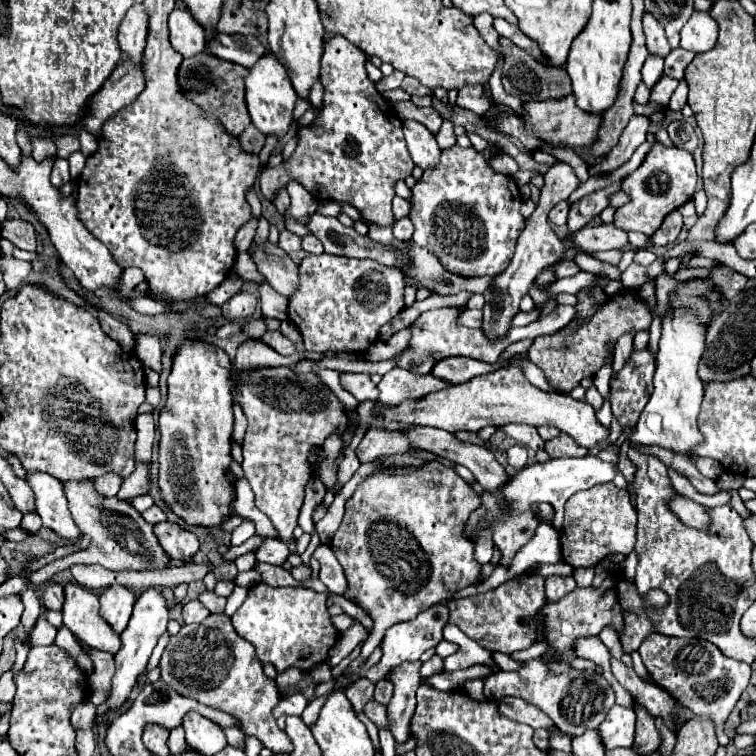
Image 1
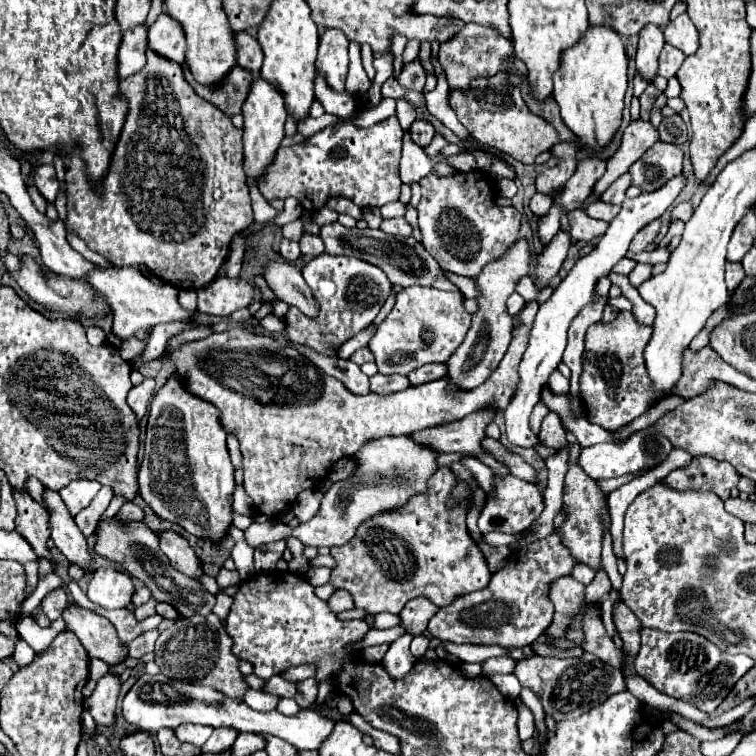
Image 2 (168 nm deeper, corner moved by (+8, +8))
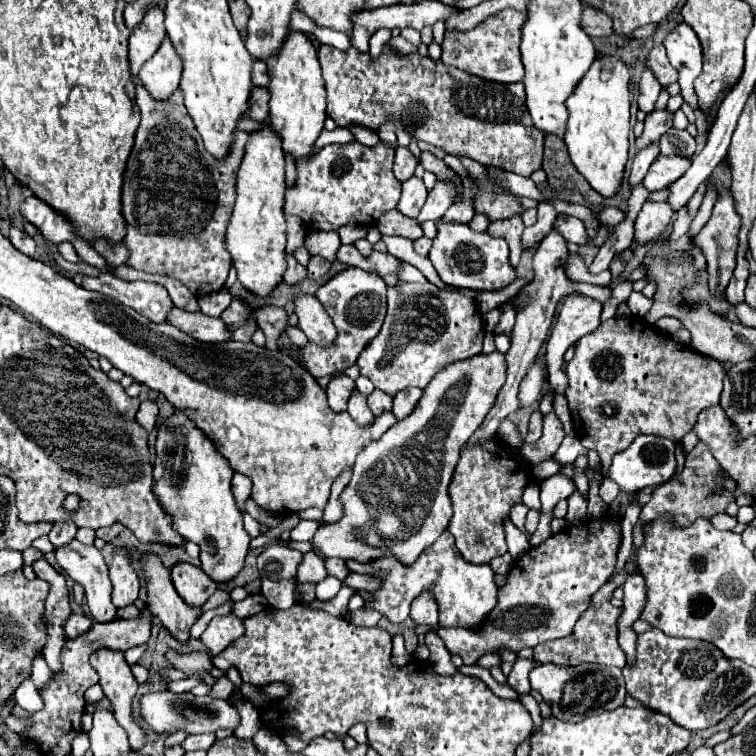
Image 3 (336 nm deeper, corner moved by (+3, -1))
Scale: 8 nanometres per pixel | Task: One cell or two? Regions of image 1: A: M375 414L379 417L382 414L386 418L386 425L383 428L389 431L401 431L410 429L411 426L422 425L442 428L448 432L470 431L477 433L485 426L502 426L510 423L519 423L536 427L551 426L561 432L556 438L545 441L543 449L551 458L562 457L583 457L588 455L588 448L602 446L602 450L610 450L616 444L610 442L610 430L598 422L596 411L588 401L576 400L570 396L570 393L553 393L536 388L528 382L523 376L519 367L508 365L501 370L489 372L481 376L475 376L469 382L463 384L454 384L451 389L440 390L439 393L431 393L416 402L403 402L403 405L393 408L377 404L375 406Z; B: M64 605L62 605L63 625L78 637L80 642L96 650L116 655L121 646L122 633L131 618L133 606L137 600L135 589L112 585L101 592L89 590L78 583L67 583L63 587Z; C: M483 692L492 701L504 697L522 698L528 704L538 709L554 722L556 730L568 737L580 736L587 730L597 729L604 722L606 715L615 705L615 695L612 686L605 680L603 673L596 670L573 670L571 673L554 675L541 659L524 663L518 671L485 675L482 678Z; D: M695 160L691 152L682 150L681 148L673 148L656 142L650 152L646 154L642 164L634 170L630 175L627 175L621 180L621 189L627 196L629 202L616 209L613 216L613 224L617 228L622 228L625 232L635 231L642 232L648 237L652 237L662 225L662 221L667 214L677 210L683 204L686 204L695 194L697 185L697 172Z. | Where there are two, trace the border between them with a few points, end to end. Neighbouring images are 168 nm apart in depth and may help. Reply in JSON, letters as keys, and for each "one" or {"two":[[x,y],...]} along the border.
{"A":{"two":[[561,433],[565,433],[577,444],[587,448]]},"B":{"two":[[98,592],[98,613],[109,628],[119,636]]},"C":"one","D":"one"}

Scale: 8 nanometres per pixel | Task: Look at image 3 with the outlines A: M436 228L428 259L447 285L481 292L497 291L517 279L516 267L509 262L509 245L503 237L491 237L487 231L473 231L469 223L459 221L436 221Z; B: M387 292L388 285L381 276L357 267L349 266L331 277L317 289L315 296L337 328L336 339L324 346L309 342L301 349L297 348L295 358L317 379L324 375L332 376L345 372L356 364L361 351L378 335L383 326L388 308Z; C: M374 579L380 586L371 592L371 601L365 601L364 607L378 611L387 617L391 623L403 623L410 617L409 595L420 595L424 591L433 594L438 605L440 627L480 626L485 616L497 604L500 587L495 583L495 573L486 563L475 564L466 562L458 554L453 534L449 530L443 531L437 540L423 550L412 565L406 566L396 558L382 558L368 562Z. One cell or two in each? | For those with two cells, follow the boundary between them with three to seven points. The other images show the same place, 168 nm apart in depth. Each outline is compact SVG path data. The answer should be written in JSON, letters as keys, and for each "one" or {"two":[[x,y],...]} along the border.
{"A":"one","B":"one","C":"one"}

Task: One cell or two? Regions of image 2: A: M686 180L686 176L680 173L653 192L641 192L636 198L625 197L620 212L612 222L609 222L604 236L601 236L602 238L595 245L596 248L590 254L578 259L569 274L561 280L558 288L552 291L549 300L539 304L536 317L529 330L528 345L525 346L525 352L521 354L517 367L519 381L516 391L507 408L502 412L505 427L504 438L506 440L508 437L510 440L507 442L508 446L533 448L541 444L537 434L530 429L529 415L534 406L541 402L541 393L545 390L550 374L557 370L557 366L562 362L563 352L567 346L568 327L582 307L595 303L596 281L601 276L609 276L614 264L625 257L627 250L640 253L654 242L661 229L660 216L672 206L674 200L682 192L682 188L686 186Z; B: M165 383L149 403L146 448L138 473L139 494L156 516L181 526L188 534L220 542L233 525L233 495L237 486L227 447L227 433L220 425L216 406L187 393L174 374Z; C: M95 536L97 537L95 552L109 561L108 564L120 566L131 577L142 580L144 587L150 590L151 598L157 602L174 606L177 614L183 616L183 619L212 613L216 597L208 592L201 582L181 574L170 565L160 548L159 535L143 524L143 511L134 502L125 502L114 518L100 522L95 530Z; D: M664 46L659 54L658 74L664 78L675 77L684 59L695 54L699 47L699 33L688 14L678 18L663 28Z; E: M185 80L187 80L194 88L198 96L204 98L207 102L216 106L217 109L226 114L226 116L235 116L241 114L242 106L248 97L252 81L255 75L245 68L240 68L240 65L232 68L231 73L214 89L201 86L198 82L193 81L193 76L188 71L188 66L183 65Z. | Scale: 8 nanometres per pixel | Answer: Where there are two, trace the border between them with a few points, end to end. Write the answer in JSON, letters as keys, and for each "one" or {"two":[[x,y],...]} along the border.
{"A":{"two":[[659,219],[648,221],[633,236],[628,244],[629,249]]},"B":"one","C":{"two":[[113,518],[118,518],[125,522],[131,520],[142,521]]},"D":{"two":[[664,43],[673,45],[686,56]]},"E":"one"}

